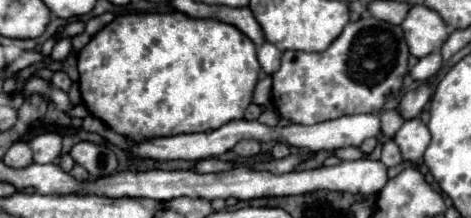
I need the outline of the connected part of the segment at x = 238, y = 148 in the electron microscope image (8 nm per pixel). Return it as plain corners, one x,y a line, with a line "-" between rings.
241,140
241,142
235,144
233,152
237,156
241,156
241,158
251,158
251,156
259,154
259,142
255,142
255,140

